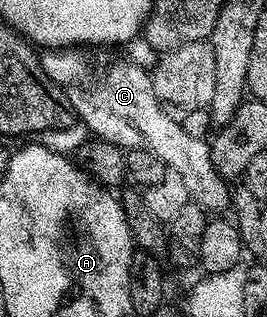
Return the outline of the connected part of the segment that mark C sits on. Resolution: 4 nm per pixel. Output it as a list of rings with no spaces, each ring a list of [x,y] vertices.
[[[65,47],[48,49],[39,56],[40,68],[66,93],[75,118],[92,130],[97,139],[129,151],[154,153],[165,168],[174,170],[186,181],[191,202],[208,213],[220,213],[229,206],[230,187],[225,176],[212,164],[212,151],[203,138],[190,137],[181,120],[166,110],[154,93],[151,74],[123,54],[108,49]]]

